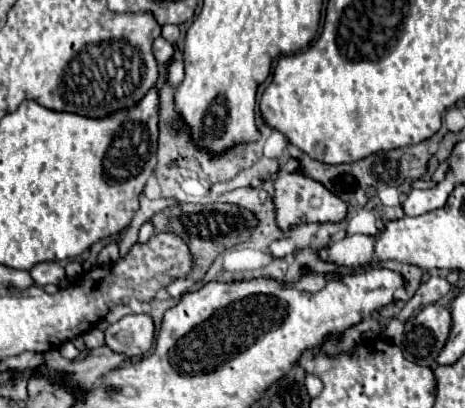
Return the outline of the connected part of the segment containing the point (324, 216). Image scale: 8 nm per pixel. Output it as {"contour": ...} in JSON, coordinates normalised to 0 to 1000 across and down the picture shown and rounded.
{"contour":[[[600,419],[591,434],[591,502],[596,502],[596,551],[609,566],[649,547],[729,547],[746,527],[746,502],[729,483],[720,483],[682,444],[622,419]]]}

